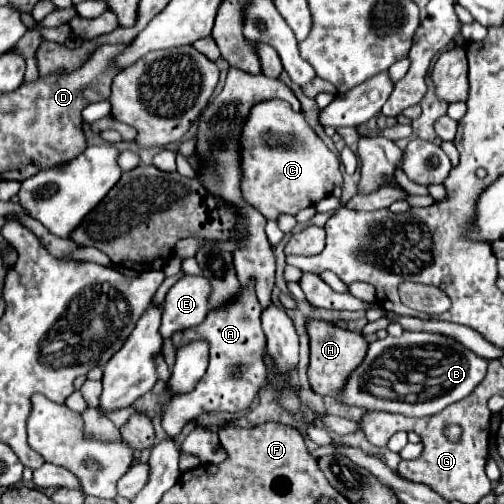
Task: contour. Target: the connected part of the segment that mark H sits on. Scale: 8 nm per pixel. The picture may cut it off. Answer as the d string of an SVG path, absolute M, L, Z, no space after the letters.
M308 319L306 331L310 337L310 365L308 365L308 381L314 393L318 395L336 395L346 383L348 375L358 367L368 351L368 343L360 333L352 333L338 325L320 319Z

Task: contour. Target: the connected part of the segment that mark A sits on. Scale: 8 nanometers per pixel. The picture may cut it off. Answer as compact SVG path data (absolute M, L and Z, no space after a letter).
M250 283L250 287L244 287L238 299L234 299L230 305L226 305L220 311L210 311L202 325L180 331L172 337L176 347L182 347L194 339L206 339L210 345L210 365L206 375L196 385L196 389L190 393L172 395L162 405L162 429L172 439L178 439L184 425L202 413L244 411L252 403L260 387L268 383L270 369L262 361L262 353L266 351L266 335L262 333L262 327L260 327L260 313L262 313L262 307Z

